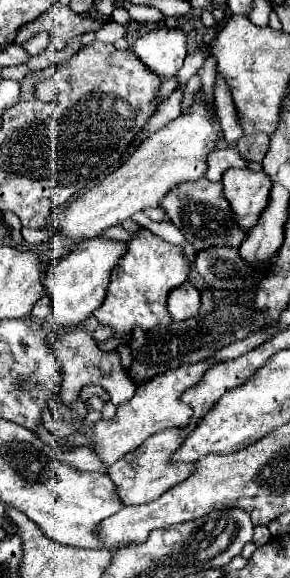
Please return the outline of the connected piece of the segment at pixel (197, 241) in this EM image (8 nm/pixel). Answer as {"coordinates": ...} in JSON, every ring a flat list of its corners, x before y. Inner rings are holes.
{"coordinates":[[205,176,195,182,181,182,173,190,165,194,159,202,169,222,173,222,185,240,195,248,195,252,207,250,211,246,239,246,247,232,243,232,233,222,233,212,229,210,229,202,225,202,221,182,211,182]]}

